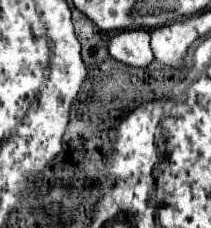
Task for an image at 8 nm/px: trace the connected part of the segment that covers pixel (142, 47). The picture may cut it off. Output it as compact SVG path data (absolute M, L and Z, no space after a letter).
M124 30L114 34L108 42L108 52L112 58L138 68L146 68L154 60L146 30Z

